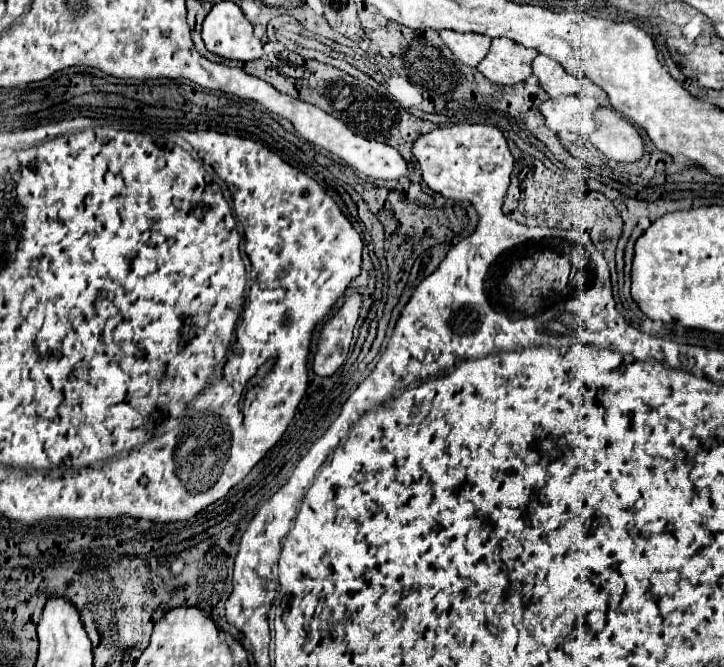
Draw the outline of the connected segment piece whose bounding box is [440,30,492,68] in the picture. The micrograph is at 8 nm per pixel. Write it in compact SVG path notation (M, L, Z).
M440 32L440 38L444 40L444 44L456 54L456 58L460 58L466 66L478 66L480 60L484 60L484 56L490 50L490 36L480 36L480 34L460 34L460 32Z

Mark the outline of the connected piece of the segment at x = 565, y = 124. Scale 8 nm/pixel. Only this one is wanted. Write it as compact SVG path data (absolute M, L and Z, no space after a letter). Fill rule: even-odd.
M560 96L540 104L540 112L544 114L546 126L550 130L580 132L582 136L590 136L598 128L594 120L594 112L598 108L598 100L586 96Z

